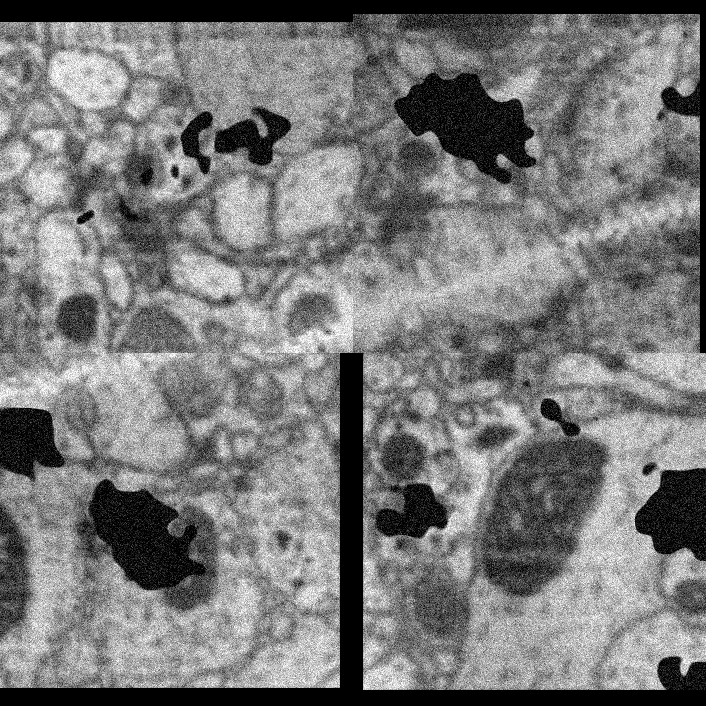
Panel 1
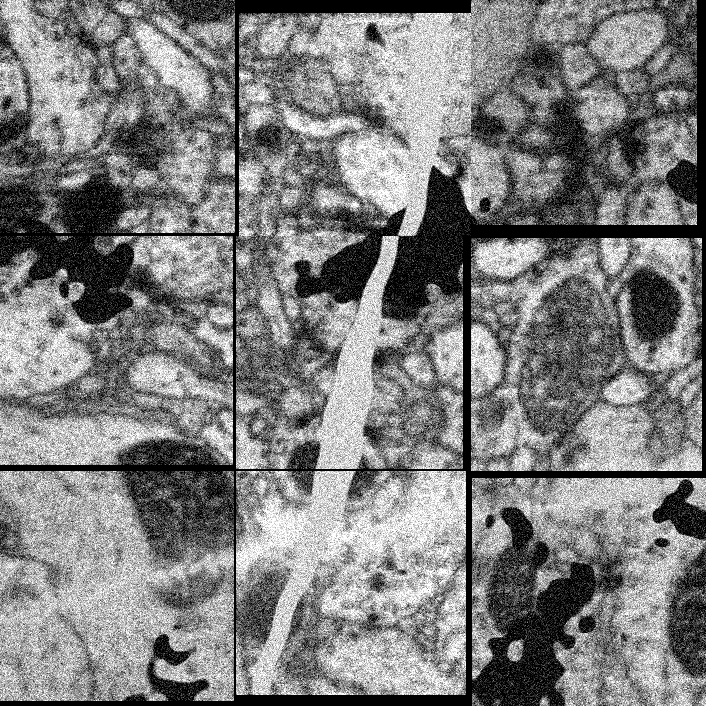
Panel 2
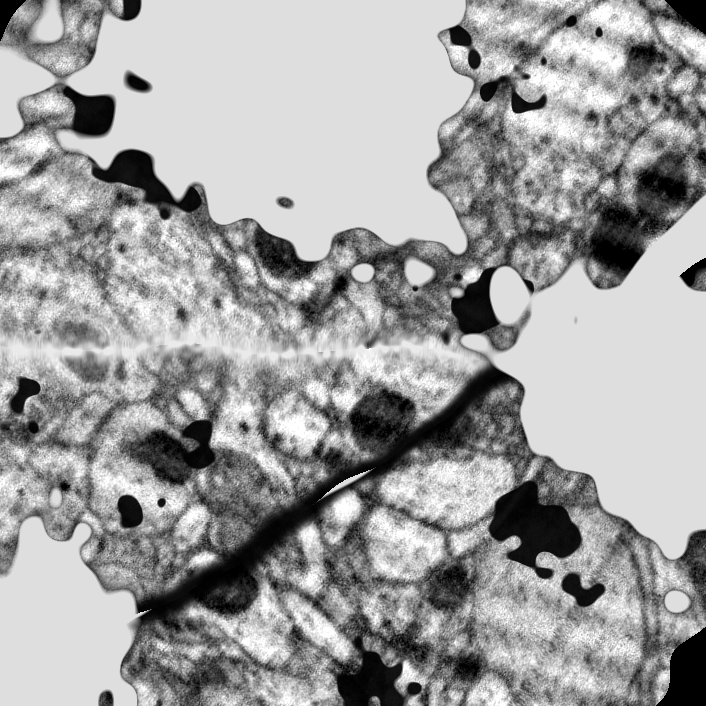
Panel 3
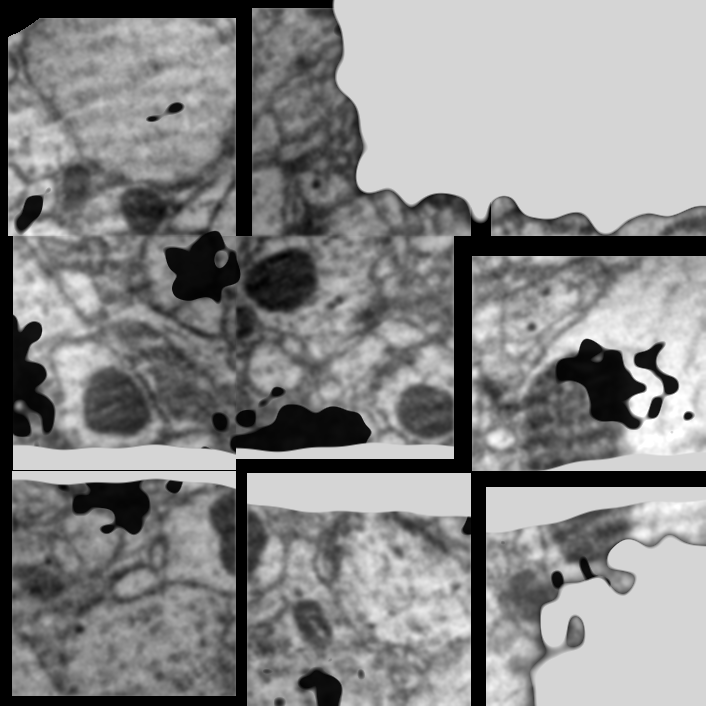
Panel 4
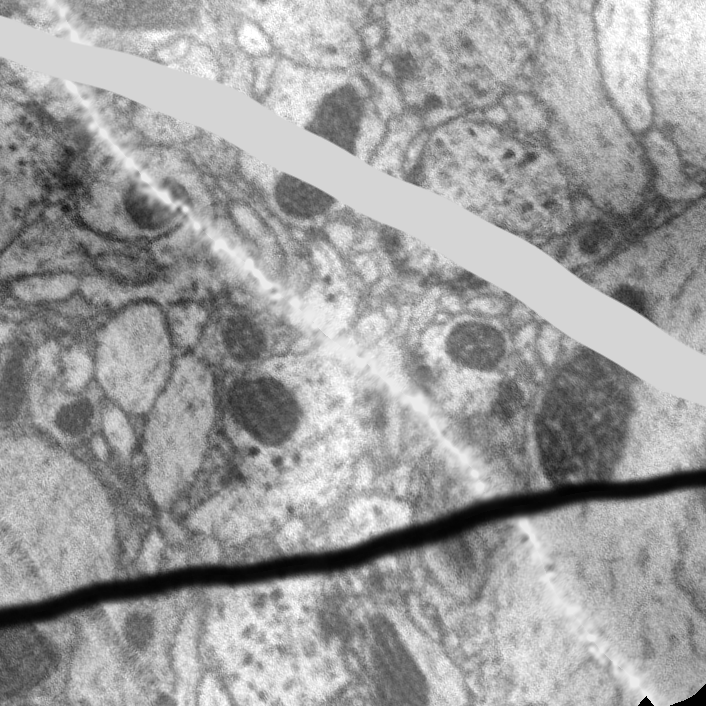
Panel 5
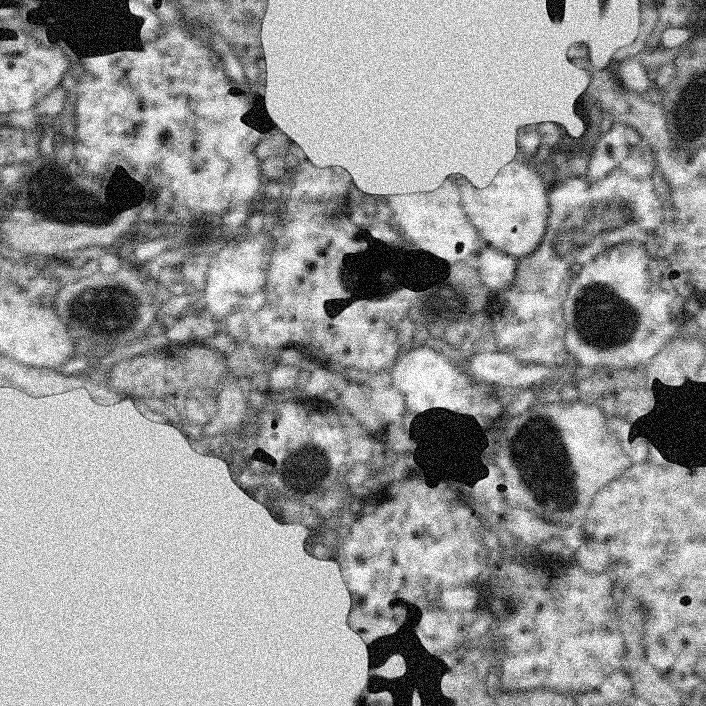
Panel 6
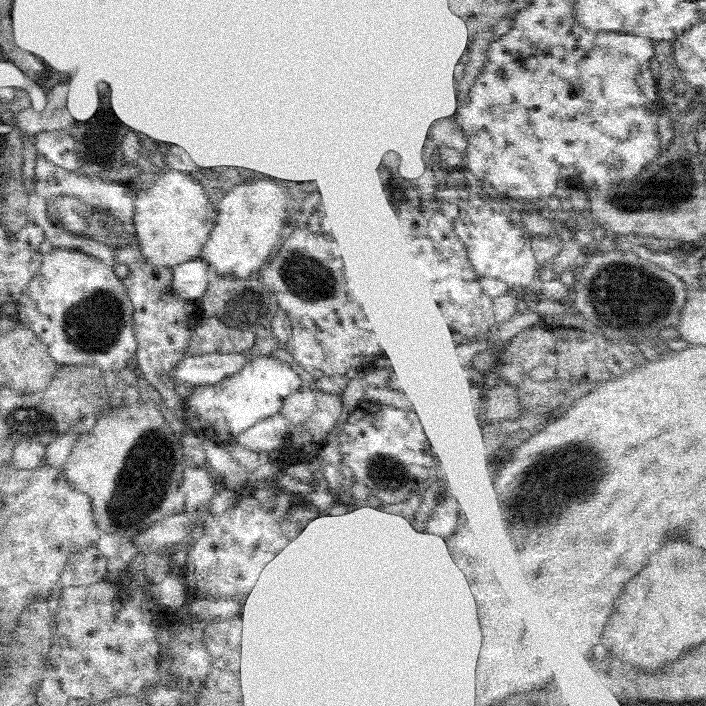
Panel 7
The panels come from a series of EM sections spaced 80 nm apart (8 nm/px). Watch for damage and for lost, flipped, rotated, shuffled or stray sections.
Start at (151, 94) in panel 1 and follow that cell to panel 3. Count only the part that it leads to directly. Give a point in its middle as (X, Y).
(442, 698)

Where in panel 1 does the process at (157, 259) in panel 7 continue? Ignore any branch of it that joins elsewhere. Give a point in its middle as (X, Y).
(239, 214)

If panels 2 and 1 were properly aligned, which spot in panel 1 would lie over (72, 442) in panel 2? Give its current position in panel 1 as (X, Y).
(657, 433)

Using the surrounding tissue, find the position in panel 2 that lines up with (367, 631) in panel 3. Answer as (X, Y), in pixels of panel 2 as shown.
(579, 163)

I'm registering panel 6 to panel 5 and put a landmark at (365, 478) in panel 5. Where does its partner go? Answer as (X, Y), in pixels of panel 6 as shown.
(263, 305)

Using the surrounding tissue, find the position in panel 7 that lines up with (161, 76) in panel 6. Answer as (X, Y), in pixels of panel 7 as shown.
(564, 67)

